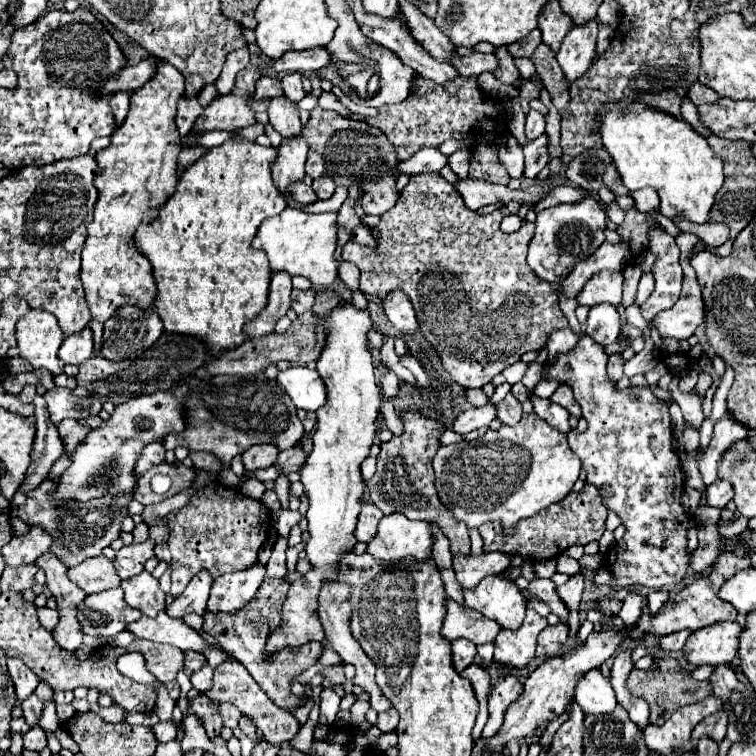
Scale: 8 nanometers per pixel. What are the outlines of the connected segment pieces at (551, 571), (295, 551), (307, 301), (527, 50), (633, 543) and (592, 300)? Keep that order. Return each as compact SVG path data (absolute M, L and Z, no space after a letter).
M544 560L544 564L534 564L534 568L536 568L536 578L550 578L556 574L554 560Z
M301 542L294 547L289 547L286 551L286 559L287 559L287 575L284 579L287 578L289 574L296 570L297 562L299 560L299 553L303 550L305 542Z
M292 290L292 310L296 314L304 314L308 308L312 308L314 304L314 290Z
M536 28L536 30L532 30L532 32L528 34L528 38L518 40L516 44L510 44L510 46L508 46L508 52L510 52L514 58L518 58L518 56L532 56L532 52L538 48L540 42L542 42L542 36L540 36L540 30Z
M582 336L576 348L560 354L554 364L546 366L544 376L548 380L568 384L574 390L576 402L582 406L582 416L586 418L588 428L584 432L568 432L568 444L572 452L582 460L582 468L588 472L586 482L598 488L604 504L614 510L626 526L626 534L620 542L614 544L606 560L606 570L612 574L610 588L614 592L628 586L644 586L652 590L670 588L682 582L686 566L690 562L690 556L686 554L686 530L692 522L682 506L684 478L680 458L672 450L672 420L668 404L658 400L648 386L628 386L624 390L618 390L616 382L612 382L606 374L606 362L608 354L604 352L604 348L590 336Z
M596 272L578 292L576 300L580 306L596 306L602 302L616 306L622 300L622 282L624 276L620 272Z

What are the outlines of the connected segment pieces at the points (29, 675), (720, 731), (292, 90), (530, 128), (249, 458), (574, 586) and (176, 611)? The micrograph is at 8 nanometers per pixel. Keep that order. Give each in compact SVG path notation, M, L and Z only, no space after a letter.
M8 658L8 672L10 672L10 678L14 682L18 702L24 702L40 684L38 676L28 666L24 666L24 662L20 662L16 658Z
M718 710L716 714L708 716L706 720L702 720L694 732L692 732L692 740L700 740L700 736L712 736L716 742L722 742L726 736L726 724L728 724L728 716L724 710Z
M286 74L282 78L282 90L292 102L300 102L306 96L302 82L300 82L300 74Z
M530 110L528 118L526 118L526 138L536 140L538 136L544 134L544 126L546 126L544 116L540 112L536 112L536 110Z
M256 444L252 448L248 448L242 456L244 456L244 466L248 472L260 470L260 468L268 468L274 466L278 460L278 446L276 444Z
M576 574L576 576L570 576L570 580L564 584L564 586L556 586L560 598L564 598L562 602L568 606L568 622L572 622L574 614L578 614L578 606L580 606L580 596L582 596L582 590L584 590L584 578L582 574Z
M208 572L196 574L188 588L166 608L166 614L170 618L184 618L186 614L204 614L204 604L208 600L212 582L214 580L212 576L208 576Z

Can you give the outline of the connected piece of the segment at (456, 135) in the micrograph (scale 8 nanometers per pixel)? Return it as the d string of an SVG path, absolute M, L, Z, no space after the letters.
M416 76L416 88L408 100L400 104L390 104L378 108L374 118L364 118L366 124L380 128L388 142L396 148L398 160L408 160L420 148L438 147L444 140L466 140L472 138L472 160L470 160L470 178L488 180L492 184L508 184L510 176L504 170L496 154L496 138L508 132L508 108L494 96L488 96L480 90L474 76L464 78L456 76L446 84L436 84L424 76Z

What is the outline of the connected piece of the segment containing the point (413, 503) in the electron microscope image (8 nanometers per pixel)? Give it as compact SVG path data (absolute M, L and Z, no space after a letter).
M408 412L402 416L404 434L400 438L392 438L386 444L380 444L378 470L366 482L370 500L388 516L394 512L404 514L408 520L424 520L436 524L444 536L450 540L452 554L470 554L470 536L464 522L456 520L450 510L440 502L434 488L434 468L432 458L438 452L438 438L444 432L444 426L434 420L420 416L416 412Z

